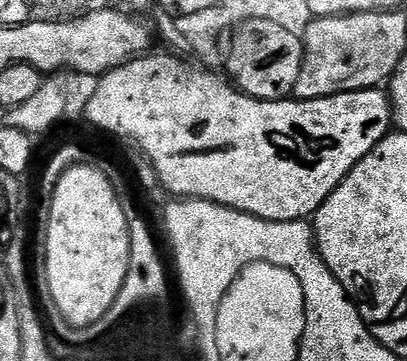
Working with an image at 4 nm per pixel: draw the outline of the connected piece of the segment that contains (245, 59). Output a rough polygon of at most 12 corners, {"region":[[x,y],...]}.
{"region":[[277,23],[231,33],[226,71],[256,100],[296,91],[304,42]]}

